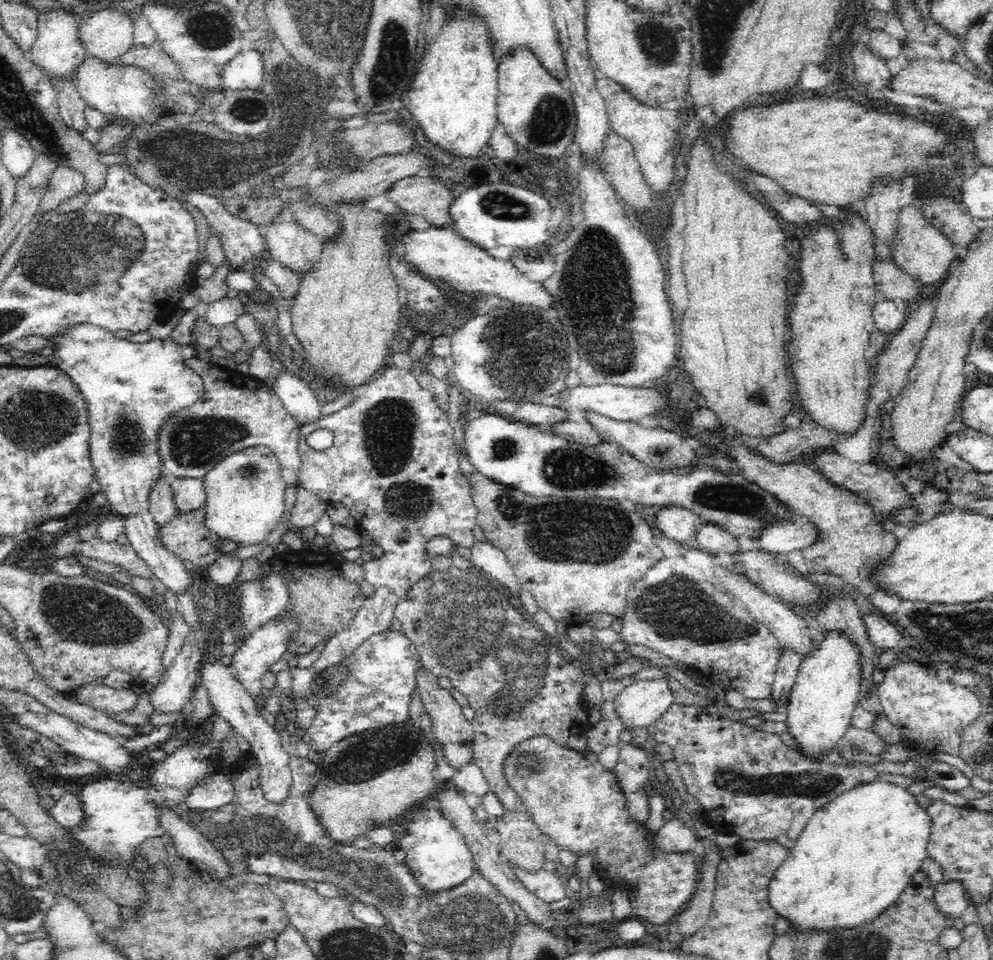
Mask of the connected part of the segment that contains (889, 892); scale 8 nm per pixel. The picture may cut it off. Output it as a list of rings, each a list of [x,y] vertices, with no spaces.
[[[877,779],[843,790],[819,806],[808,819],[798,841],[774,872],[769,886],[770,903],[790,926],[804,930],[853,927],[873,919],[902,894],[910,877],[920,871],[927,857],[930,830],[932,817],[907,787]]]

